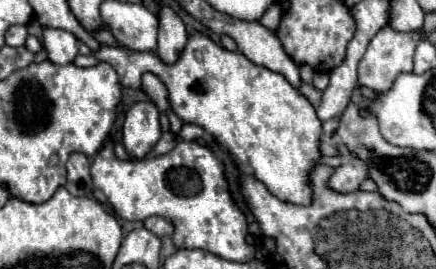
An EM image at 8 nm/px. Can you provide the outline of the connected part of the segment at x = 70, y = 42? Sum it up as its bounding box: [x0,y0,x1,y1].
[43,29,77,65]

